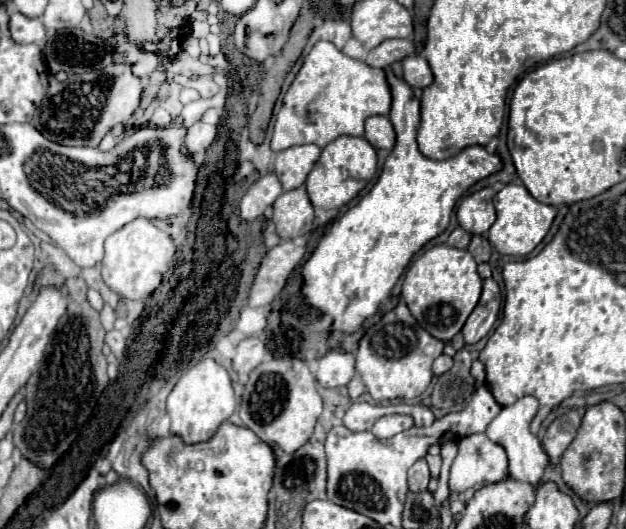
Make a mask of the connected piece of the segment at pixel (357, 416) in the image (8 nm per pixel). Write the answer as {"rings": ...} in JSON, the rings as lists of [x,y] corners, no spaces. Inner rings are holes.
{"rings":[[[355,402],[345,418],[343,424],[353,430],[353,432],[363,432],[363,430],[371,430],[373,424],[385,416],[385,414],[411,414],[413,406],[407,404],[391,404],[391,406],[381,406],[381,404],[367,404],[367,402]]]}

